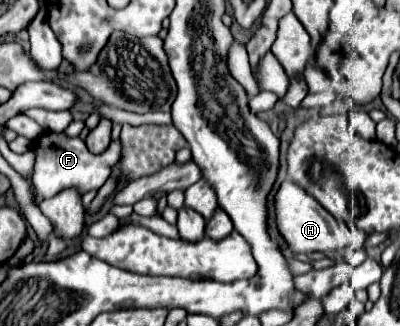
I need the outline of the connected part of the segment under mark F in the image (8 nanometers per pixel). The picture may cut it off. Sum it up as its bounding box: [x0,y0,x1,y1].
[32,132,120,200]

